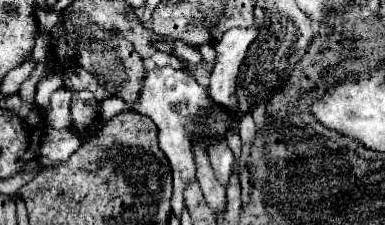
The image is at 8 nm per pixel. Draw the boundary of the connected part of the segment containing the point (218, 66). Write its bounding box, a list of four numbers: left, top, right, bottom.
[210,28,258,106]

